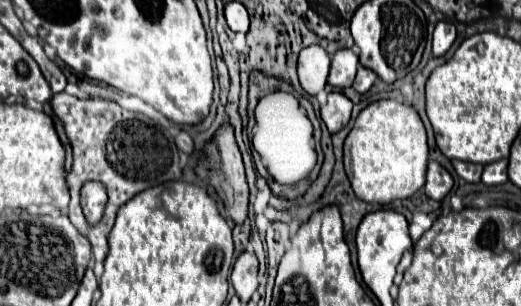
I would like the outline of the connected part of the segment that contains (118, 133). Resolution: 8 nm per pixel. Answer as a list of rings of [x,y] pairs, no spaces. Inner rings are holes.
[[[56,93],[52,97],[52,113],[62,121],[64,131],[72,145],[72,169],[66,175],[70,203],[68,217],[72,225],[84,233],[92,243],[92,255],[96,261],[104,261],[108,253],[108,233],[114,225],[116,211],[120,205],[130,201],[136,193],[182,177],[180,155],[178,147],[168,129],[160,123],[148,119],[142,113],[132,113],[122,109],[116,101],[92,97],[92,99],[78,99],[68,93]],[[84,181],[102,181],[108,189],[108,205],[104,211],[102,221],[98,223],[98,235],[88,235],[90,227],[82,215],[80,207],[80,187]]]

